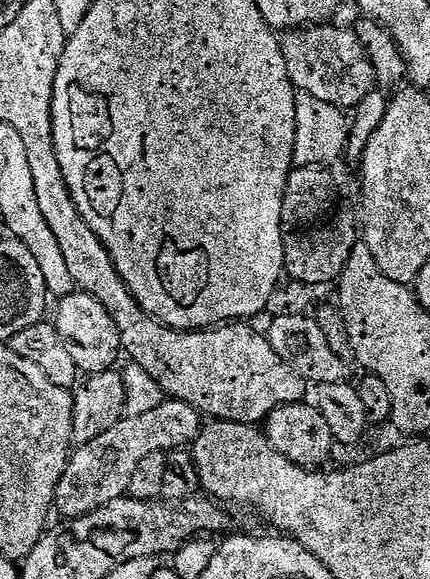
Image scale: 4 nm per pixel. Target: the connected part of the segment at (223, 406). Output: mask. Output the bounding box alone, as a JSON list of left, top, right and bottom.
[34,165,286,418]

